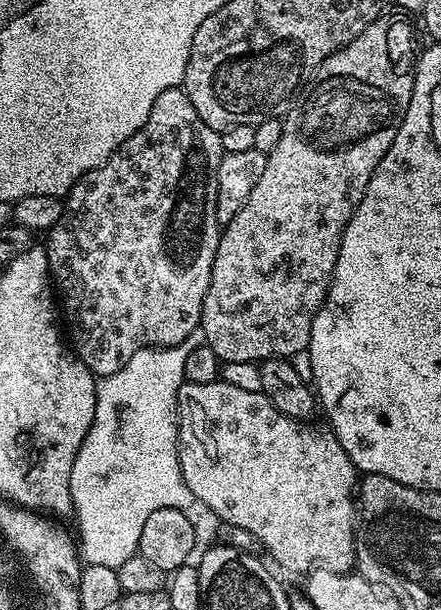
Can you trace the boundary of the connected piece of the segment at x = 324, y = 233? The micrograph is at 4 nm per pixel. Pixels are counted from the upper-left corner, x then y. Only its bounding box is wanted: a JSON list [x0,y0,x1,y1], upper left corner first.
[199,17,418,365]

